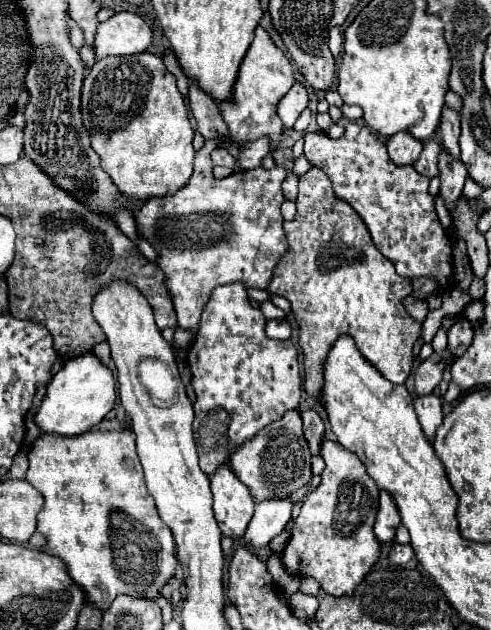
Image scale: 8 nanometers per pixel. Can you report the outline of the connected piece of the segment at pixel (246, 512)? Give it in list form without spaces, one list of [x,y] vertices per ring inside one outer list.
[[[229,463],[217,467],[211,475],[211,491],[215,519],[219,521],[221,533],[231,539],[243,537],[255,503],[249,489],[233,475]]]

